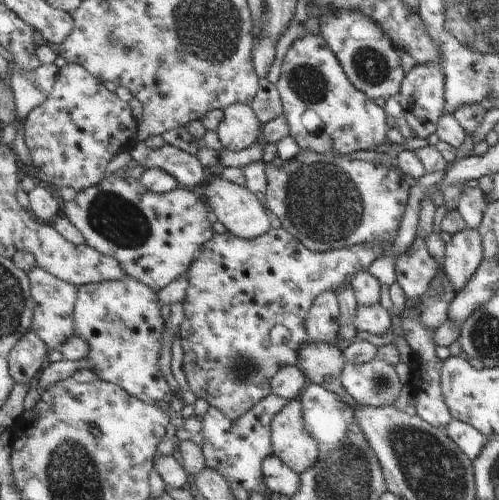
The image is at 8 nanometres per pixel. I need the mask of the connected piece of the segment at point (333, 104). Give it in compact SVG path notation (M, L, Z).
M309 35L303 39L293 41L291 49L285 55L279 83L275 85L283 103L283 117L287 117L291 125L291 137L297 141L301 149L315 149L315 153L335 153L335 155L351 155L355 151L371 151L379 145L389 143L389 123L387 113L383 107L379 107L373 97L369 97L365 91L361 91L347 71L343 69L343 61L339 61L339 55L331 49L327 39L319 35Z

